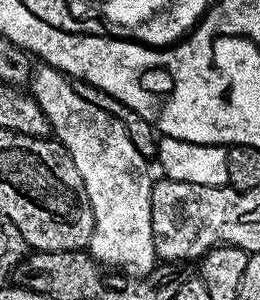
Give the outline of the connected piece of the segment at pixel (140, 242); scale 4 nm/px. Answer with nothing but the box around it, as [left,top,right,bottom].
[30,64,158,277]

